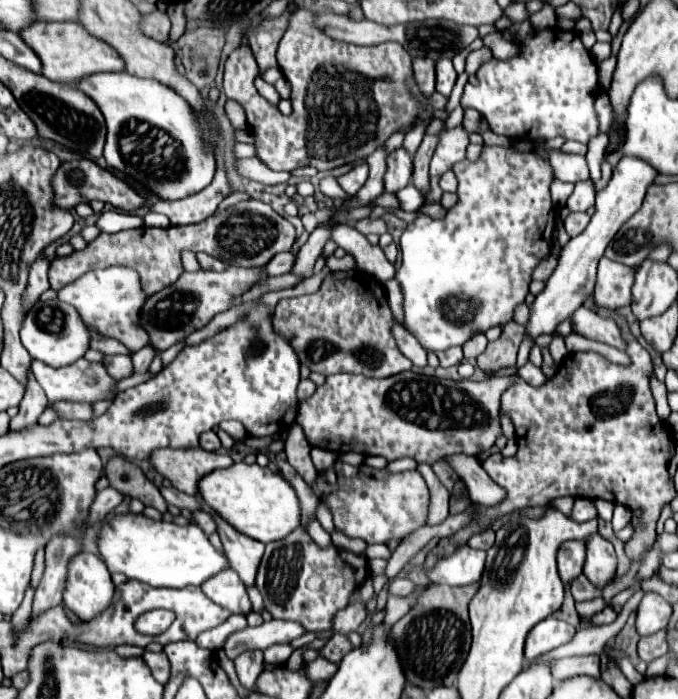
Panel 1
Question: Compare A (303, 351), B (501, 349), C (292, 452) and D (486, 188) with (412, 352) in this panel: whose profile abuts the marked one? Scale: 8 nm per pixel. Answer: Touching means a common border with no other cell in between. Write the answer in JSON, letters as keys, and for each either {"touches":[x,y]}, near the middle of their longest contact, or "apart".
{"A":{"touches":[399,347]},"B":"apart","C":"apart","D":{"touches":[417,340]}}

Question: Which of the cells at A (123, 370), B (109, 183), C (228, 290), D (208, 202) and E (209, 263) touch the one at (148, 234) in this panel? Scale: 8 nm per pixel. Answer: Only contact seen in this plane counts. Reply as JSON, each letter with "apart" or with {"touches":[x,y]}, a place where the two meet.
{"A":"apart","B":"apart","C":{"touches":[244,266]},"D":{"touches":[193,223]},"E":{"touches":[214,255]}}

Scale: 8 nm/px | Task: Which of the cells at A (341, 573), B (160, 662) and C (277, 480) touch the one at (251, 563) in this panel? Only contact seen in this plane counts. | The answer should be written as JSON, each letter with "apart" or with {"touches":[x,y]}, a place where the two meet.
{"A":{"touches":[259,565]},"B":"apart","C":{"touches":[238,530]}}

